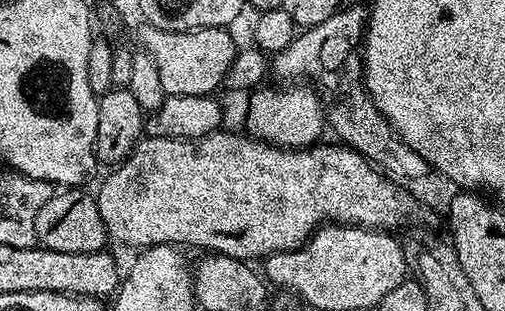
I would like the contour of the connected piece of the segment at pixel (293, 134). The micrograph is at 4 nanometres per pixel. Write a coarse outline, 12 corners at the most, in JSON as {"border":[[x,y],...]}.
{"border":[[308,85],[249,96],[247,132],[283,147],[313,146],[326,113]]}

